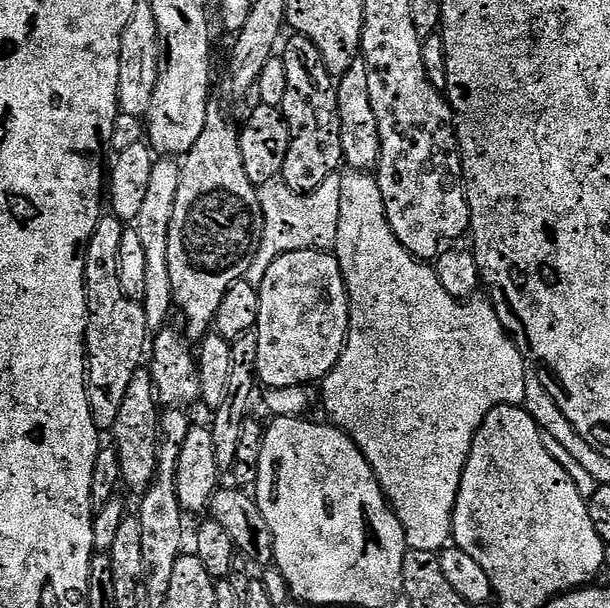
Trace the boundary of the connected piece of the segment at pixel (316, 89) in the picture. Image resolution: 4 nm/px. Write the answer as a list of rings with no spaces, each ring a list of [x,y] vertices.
[[[292,35],[291,42],[283,50],[285,78],[289,82],[279,107],[289,127],[290,143],[287,156],[284,158],[279,176],[280,179],[289,176],[319,176],[320,185],[331,172],[338,171],[343,162],[341,154],[341,139],[338,138],[339,106],[337,90],[323,68],[318,69],[316,78],[309,72],[302,50],[310,45],[306,36]]]

